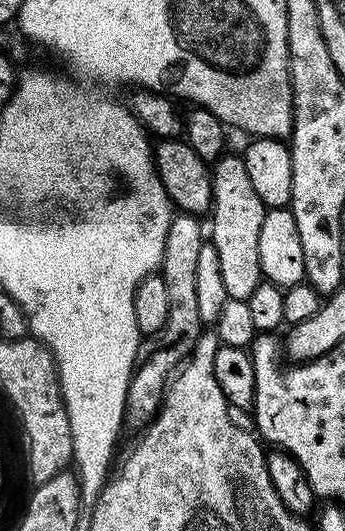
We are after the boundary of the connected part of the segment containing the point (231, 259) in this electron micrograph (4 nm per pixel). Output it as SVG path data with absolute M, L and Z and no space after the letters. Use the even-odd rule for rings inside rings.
M223 154L212 164L210 185L214 203L210 224L208 220L208 240L216 246L216 255L220 257L220 275L227 297L246 301L252 298L256 286L264 283L260 270L260 226L268 209L248 178L245 159L230 155Z

